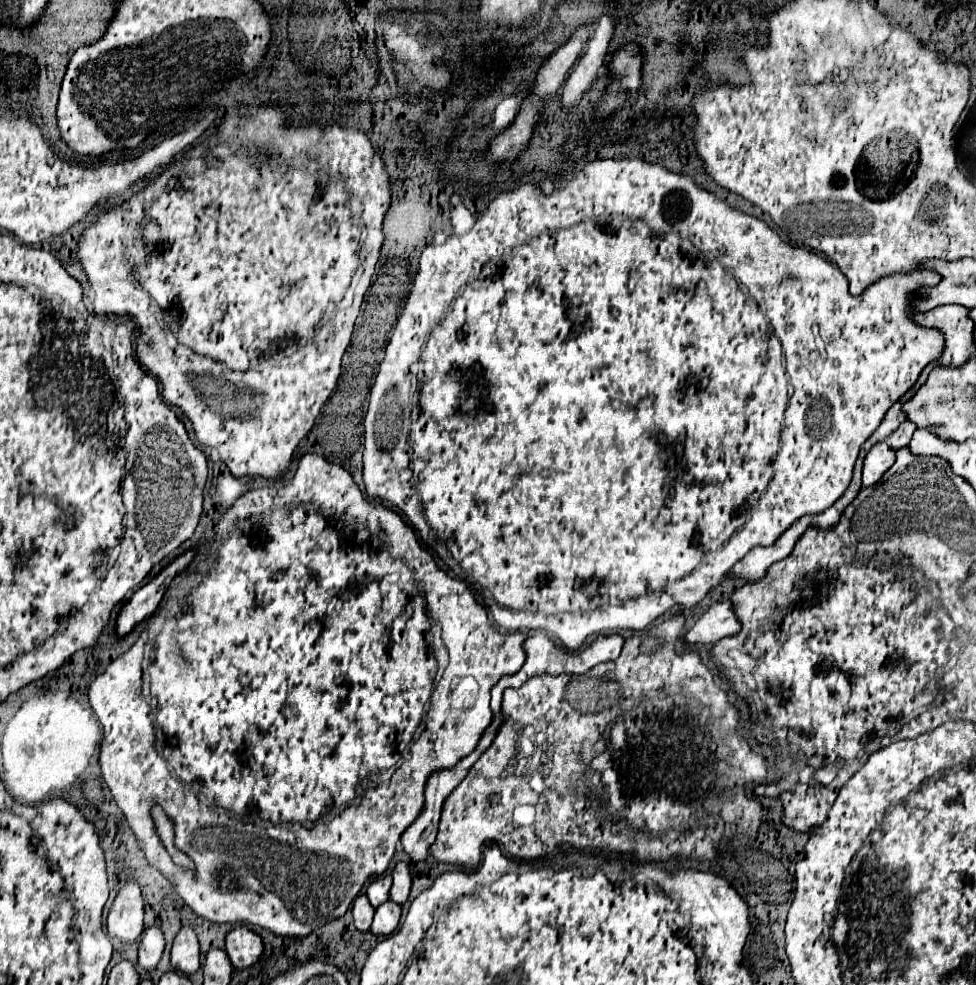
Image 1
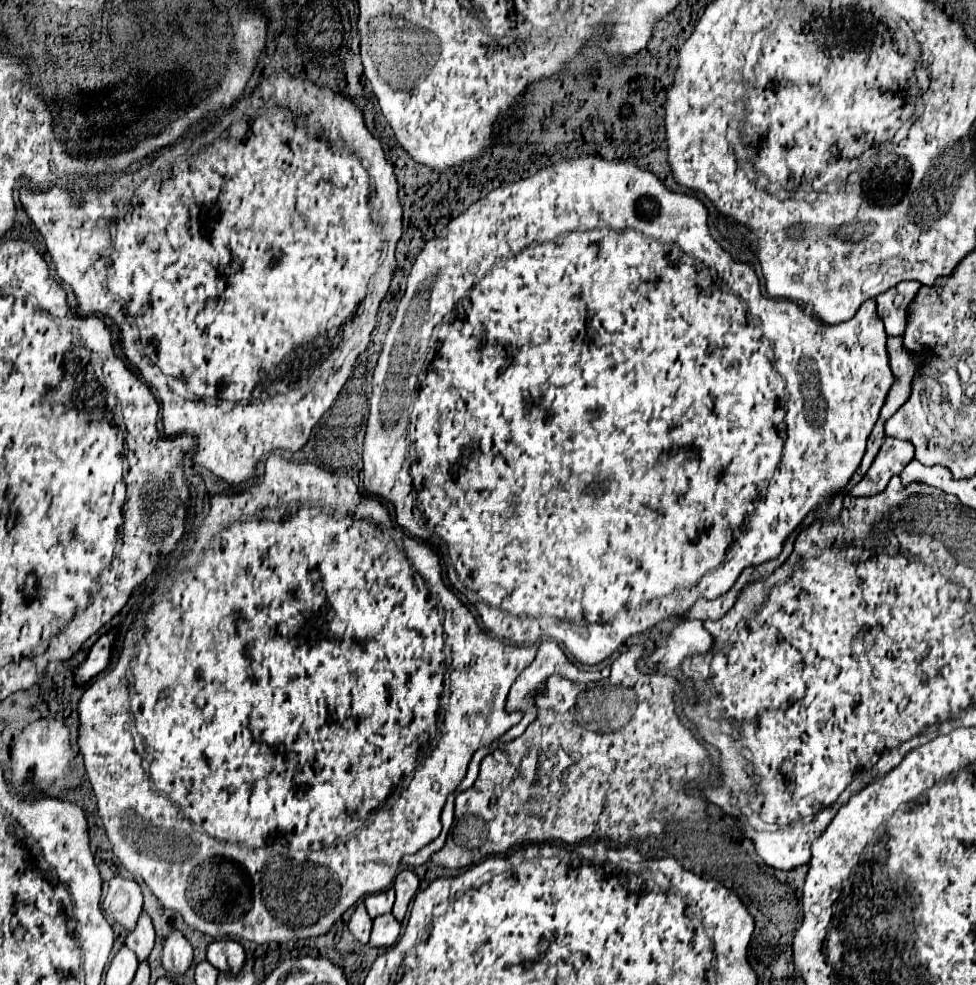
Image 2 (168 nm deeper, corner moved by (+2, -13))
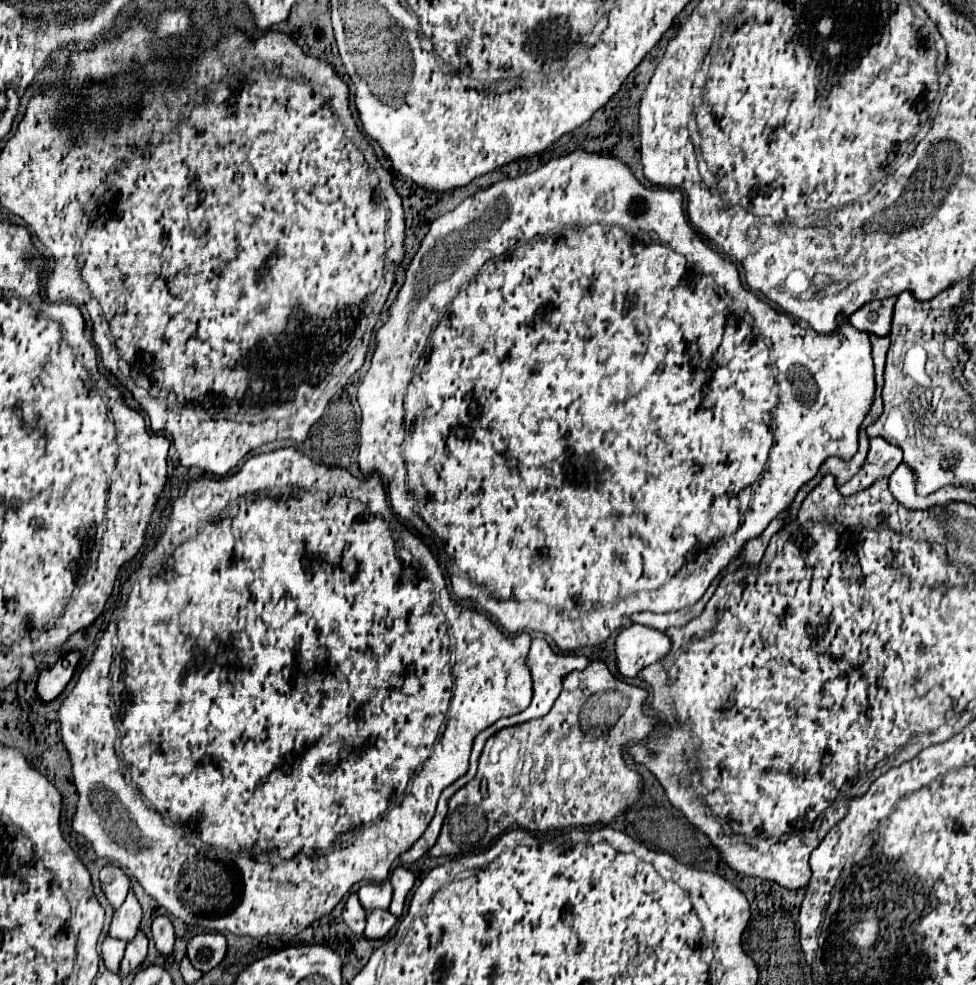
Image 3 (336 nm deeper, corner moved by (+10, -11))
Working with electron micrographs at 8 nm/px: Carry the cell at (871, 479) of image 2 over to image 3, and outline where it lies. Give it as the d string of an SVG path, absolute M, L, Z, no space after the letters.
M874 437L870 439L870 451L866 457L864 467L844 485L838 487L838 491L848 497L854 493L860 493L868 489L878 477L890 477L892 471L902 463L902 451L900 447L888 443L886 439Z

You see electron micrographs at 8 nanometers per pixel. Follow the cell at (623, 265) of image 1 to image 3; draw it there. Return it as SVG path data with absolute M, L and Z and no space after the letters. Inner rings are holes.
M578 149L578 151L572 151L564 157L550 159L548 163L544 163L542 167L538 167L532 173L526 173L526 175L520 175L514 179L502 179L502 181L498 181L486 189L480 189L478 193L474 193L472 197L462 201L454 211L432 221L430 231L422 239L420 249L416 251L410 267L406 269L404 285L400 287L394 303L390 305L388 317L384 319L382 327L376 331L376 349L372 353L372 363L370 363L370 369L358 387L358 403L362 409L358 463L360 463L362 475L366 475L366 477L368 475L380 475L386 481L392 509L402 519L410 521L416 527L416 531L420 533L420 537L426 541L426 545L430 545L430 549L436 553L440 565L446 569L446 573L450 577L452 591L456 593L458 599L470 601L470 603L482 607L486 613L490 613L502 625L502 629L506 633L522 633L526 629L542 631L542 633L550 635L562 651L572 651L572 649L596 647L596 645L604 643L616 629L620 629L624 625L624 621L630 619L632 613L638 613L638 611L668 613L668 611L690 607L696 601L700 601L700 597L706 593L706 589L710 587L714 577L724 567L728 567L730 561L734 561L742 553L744 545L750 539L760 537L772 519L776 519L780 513L790 509L800 487L804 483L808 483L818 473L820 465L828 457L840 457L840 459L848 461L848 459L852 459L852 455L856 455L858 431L860 431L864 417L870 411L874 389L876 389L876 385L874 385L874 363L872 363L870 333L856 331L856 327L852 327L848 323L848 319L844 315L840 315L838 327L832 333L818 335L816 331L812 331L812 327L800 325L798 321L790 319L788 315L774 311L766 301L758 299L754 293L744 289L744 285L738 277L738 269L732 261L724 259L720 253L710 249L700 239L698 233L694 235L694 229L688 223L688 217L684 213L684 195L680 191L648 189L634 177L630 167L624 165L622 161L618 161L616 157L606 157L600 153L586 153L586 151ZM496 255L508 255L508 259L504 259L504 263L502 263L502 259L500 261L494 259ZM572 607L576 607L576 611L580 611L580 615L576 615L576 619L572 619L572 615L568 615L568 611L572 611Z

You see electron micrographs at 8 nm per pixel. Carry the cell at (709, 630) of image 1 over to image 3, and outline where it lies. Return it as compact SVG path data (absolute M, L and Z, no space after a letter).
M644 625L626 627L616 639L616 663L624 677L636 677L644 667L660 661L672 647L664 631Z

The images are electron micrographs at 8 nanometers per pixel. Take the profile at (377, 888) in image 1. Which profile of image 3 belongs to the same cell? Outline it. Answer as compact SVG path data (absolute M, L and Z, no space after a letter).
M380 881L380 883L366 883L358 889L360 903L366 911L374 909L388 909L390 899L392 899L392 887L390 881Z

